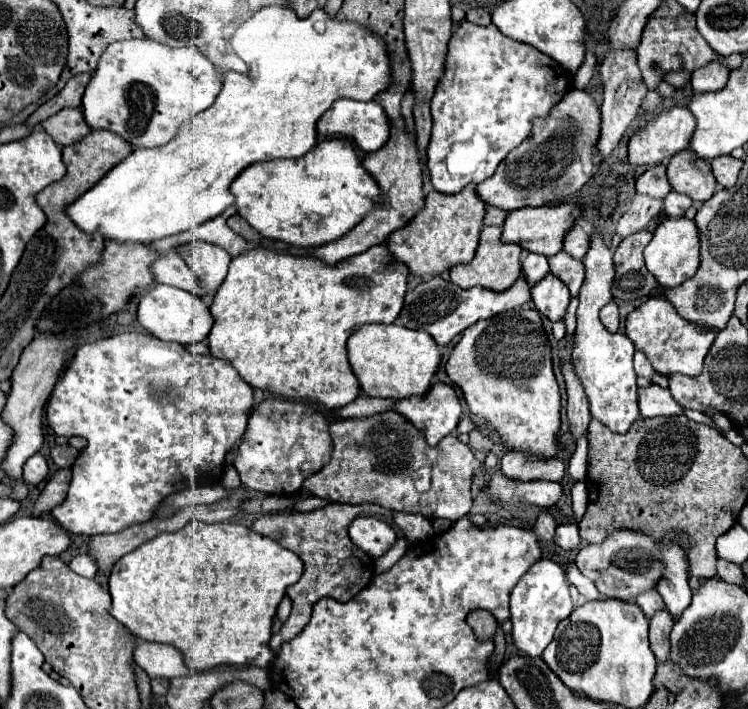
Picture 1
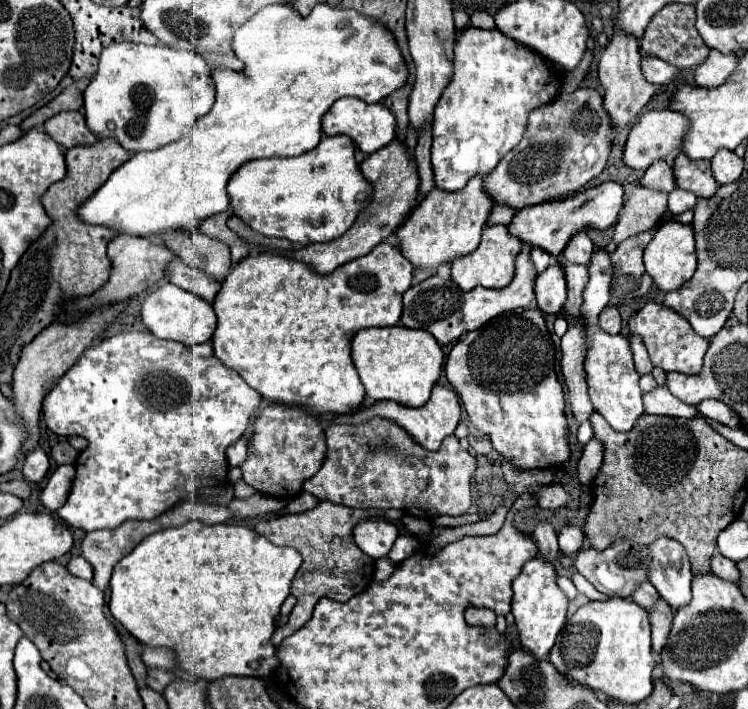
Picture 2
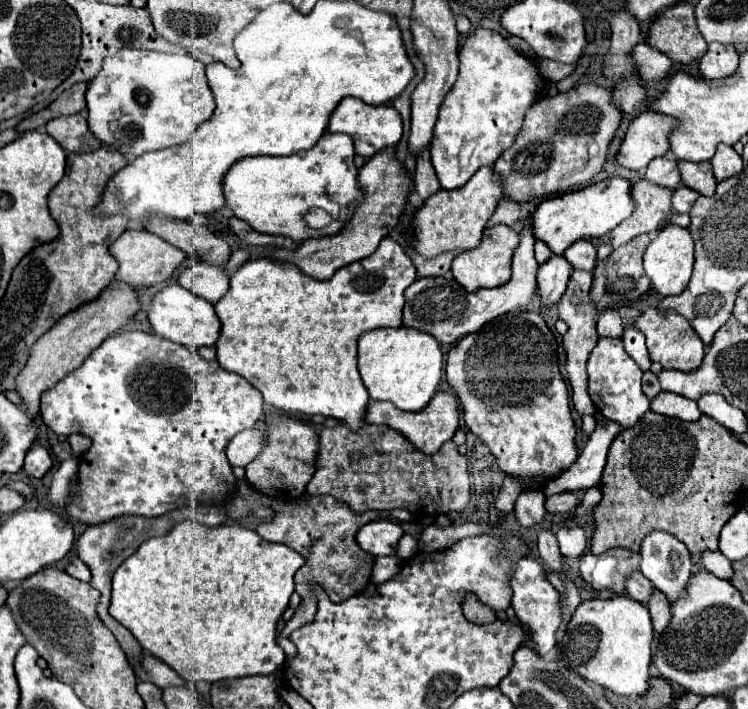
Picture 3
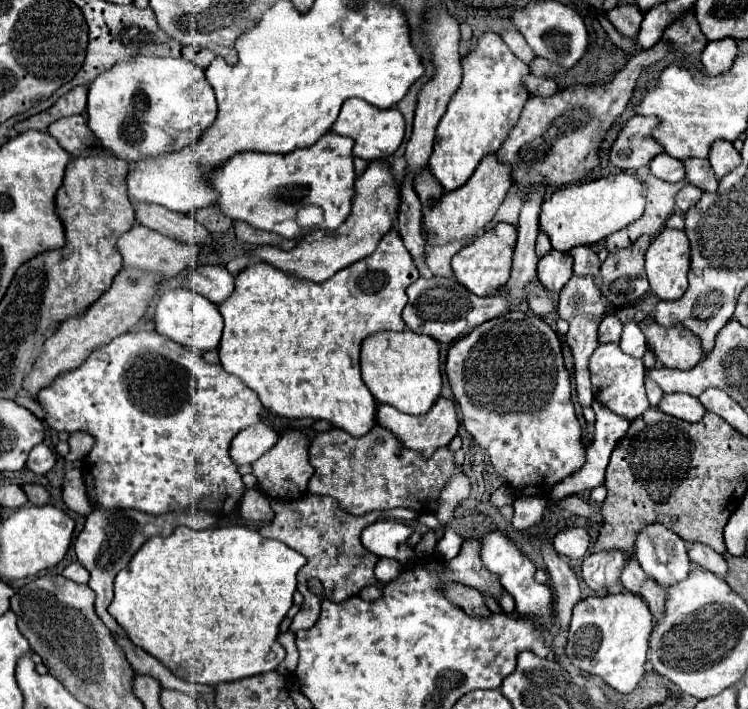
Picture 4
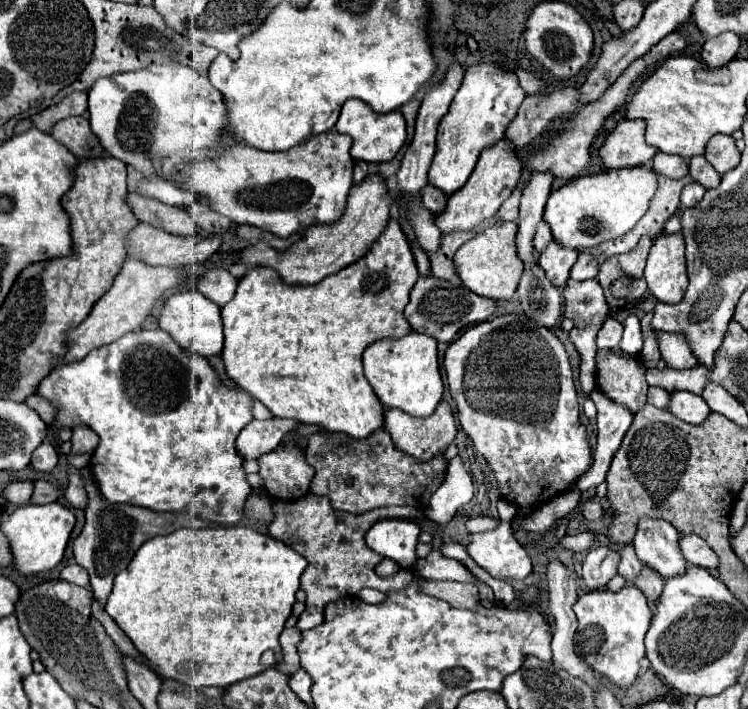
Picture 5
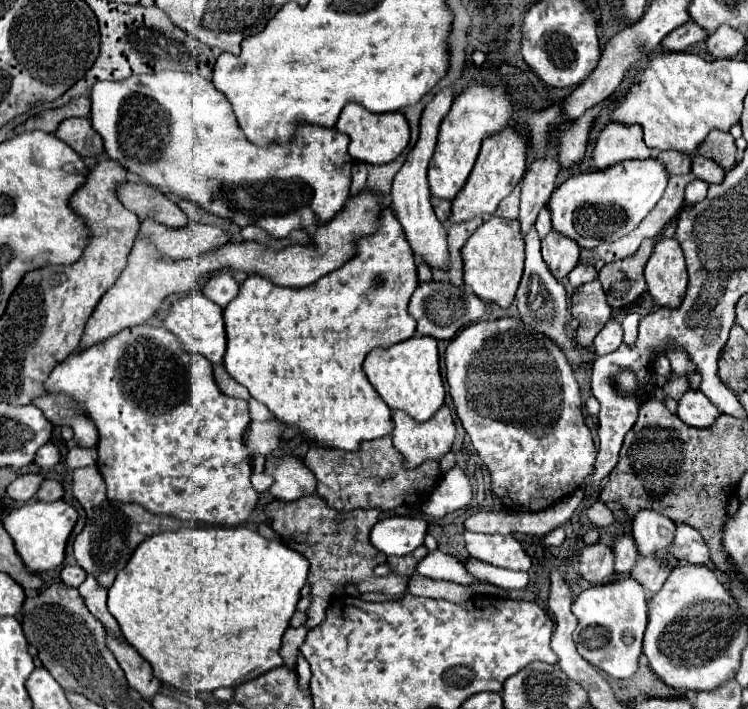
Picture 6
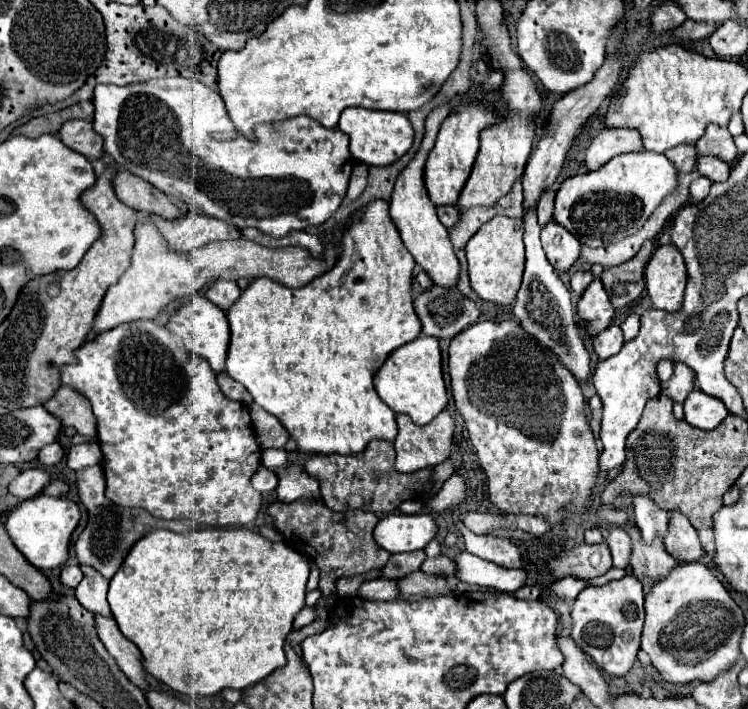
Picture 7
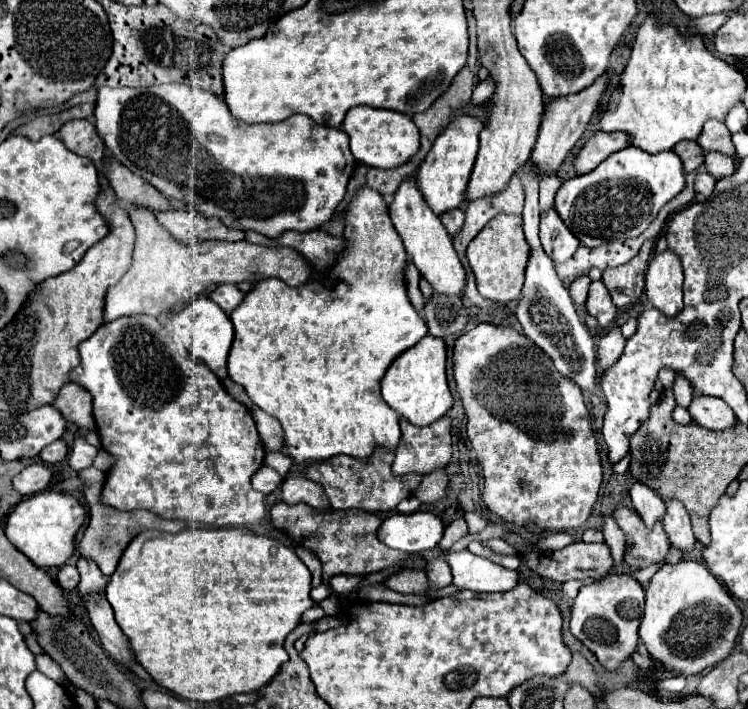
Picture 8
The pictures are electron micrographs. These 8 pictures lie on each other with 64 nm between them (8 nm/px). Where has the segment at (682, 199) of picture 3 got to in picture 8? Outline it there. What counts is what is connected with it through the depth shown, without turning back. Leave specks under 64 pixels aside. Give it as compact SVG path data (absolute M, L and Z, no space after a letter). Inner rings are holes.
M698 170L698 176L694 180L694 190L696 190L696 198L694 200L706 200L712 190L714 190L714 184L716 184L716 178L712 178L710 174L704 174L704 170Z

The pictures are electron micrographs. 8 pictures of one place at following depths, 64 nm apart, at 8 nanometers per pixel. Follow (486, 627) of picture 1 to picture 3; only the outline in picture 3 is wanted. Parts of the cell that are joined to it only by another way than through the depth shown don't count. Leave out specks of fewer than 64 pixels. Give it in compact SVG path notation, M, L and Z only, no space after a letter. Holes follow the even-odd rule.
M468 594L464 600L464 616L474 624L492 624L496 620L496 612L480 604L478 598L474 598L472 594Z

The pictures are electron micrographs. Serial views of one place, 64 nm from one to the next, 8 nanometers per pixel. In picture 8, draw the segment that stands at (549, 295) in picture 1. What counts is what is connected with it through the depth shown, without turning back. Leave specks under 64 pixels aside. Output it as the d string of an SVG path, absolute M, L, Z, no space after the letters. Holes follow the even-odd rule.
M550 210L548 214L542 214L540 218L540 242L544 252L556 264L572 258L580 246L580 242L564 226L564 222L558 220L558 214L554 210Z

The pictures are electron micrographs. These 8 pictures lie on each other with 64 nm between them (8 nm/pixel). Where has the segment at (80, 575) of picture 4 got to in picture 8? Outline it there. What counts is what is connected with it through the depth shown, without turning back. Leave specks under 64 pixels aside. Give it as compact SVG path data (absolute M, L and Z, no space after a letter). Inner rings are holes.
M62 566L58 572L58 584L66 590L74 590L80 582L80 574L76 566Z

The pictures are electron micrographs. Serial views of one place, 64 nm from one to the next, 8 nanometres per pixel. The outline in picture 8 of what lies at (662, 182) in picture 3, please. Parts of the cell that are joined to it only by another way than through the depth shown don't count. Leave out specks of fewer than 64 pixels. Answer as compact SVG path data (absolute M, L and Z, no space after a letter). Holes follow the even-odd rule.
M680 142L678 146L672 148L672 152L682 160L684 172L694 172L700 168L704 152L700 146L696 146L696 142Z

